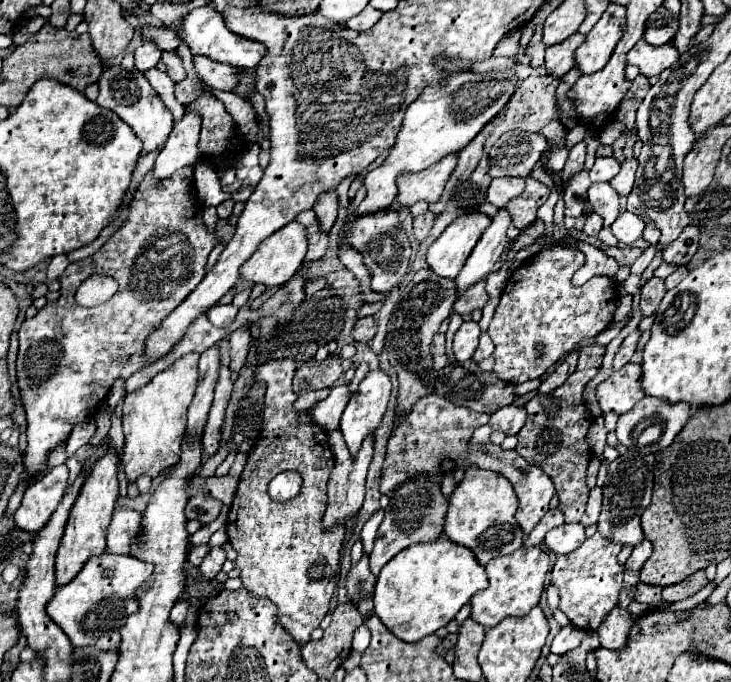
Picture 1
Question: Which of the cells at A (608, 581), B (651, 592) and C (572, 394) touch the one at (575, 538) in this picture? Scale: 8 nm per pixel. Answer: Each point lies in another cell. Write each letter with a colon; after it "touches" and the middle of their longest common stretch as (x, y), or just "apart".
A: touches (574, 549)
B: apart
C: touches (572, 523)

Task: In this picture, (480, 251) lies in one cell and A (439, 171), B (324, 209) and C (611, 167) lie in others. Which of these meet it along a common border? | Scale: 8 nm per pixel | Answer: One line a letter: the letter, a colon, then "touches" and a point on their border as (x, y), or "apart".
A: apart
B: apart
C: apart

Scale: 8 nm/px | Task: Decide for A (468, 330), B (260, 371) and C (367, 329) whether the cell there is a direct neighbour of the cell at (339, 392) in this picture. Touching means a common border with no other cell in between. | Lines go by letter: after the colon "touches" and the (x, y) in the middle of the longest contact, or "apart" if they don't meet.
A: apart
B: touches (316, 424)
C: apart

